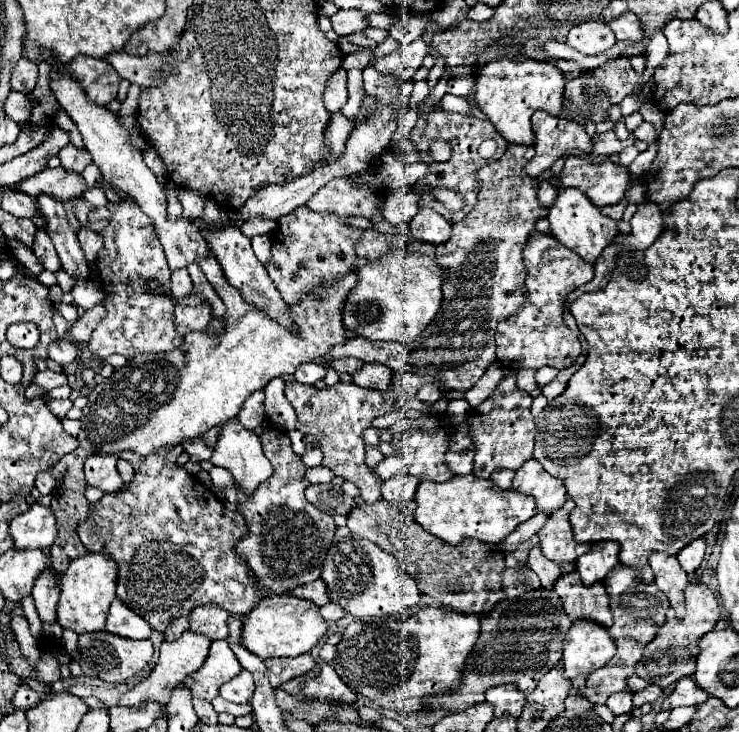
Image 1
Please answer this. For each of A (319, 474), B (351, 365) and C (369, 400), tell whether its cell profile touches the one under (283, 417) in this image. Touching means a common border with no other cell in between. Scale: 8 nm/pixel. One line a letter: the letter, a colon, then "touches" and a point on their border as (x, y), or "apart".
A: apart
B: apart
C: touches (291, 405)

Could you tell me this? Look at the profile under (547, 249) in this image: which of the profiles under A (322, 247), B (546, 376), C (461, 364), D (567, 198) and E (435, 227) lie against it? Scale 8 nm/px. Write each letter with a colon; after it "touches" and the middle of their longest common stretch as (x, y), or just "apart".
A: apart
B: touches (548, 366)
C: touches (499, 323)
D: touches (571, 249)
E: apart

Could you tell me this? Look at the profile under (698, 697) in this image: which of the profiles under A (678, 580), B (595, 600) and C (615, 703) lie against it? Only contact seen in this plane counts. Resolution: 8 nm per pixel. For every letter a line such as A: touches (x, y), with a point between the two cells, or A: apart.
A: apart
B: apart
C: apart

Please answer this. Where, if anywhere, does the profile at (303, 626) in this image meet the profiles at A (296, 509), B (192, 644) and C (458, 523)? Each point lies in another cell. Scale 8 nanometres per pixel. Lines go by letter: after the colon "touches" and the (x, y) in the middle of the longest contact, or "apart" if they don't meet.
A: touches (277, 594)
B: apart
C: apart

